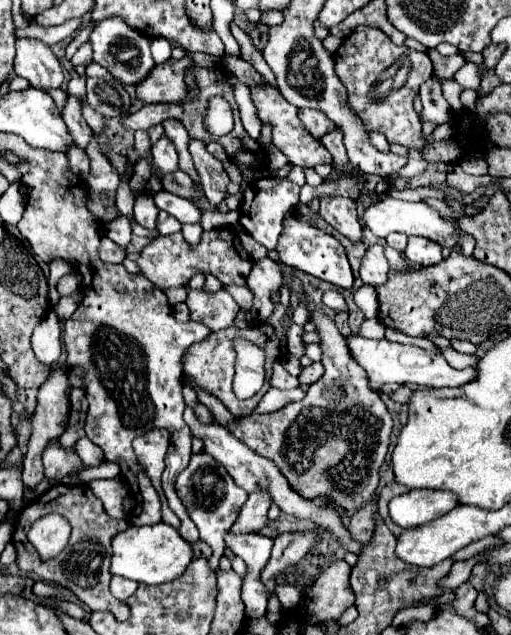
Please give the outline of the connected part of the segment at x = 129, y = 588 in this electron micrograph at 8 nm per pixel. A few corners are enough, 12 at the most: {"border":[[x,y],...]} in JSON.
{"border":[[112,576],[110,592],[118,600],[128,600],[136,592],[134,580]]}

